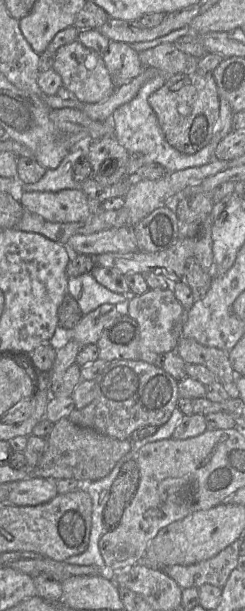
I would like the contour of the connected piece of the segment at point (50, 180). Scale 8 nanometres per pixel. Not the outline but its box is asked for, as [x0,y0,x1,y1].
[18,146,85,192]

